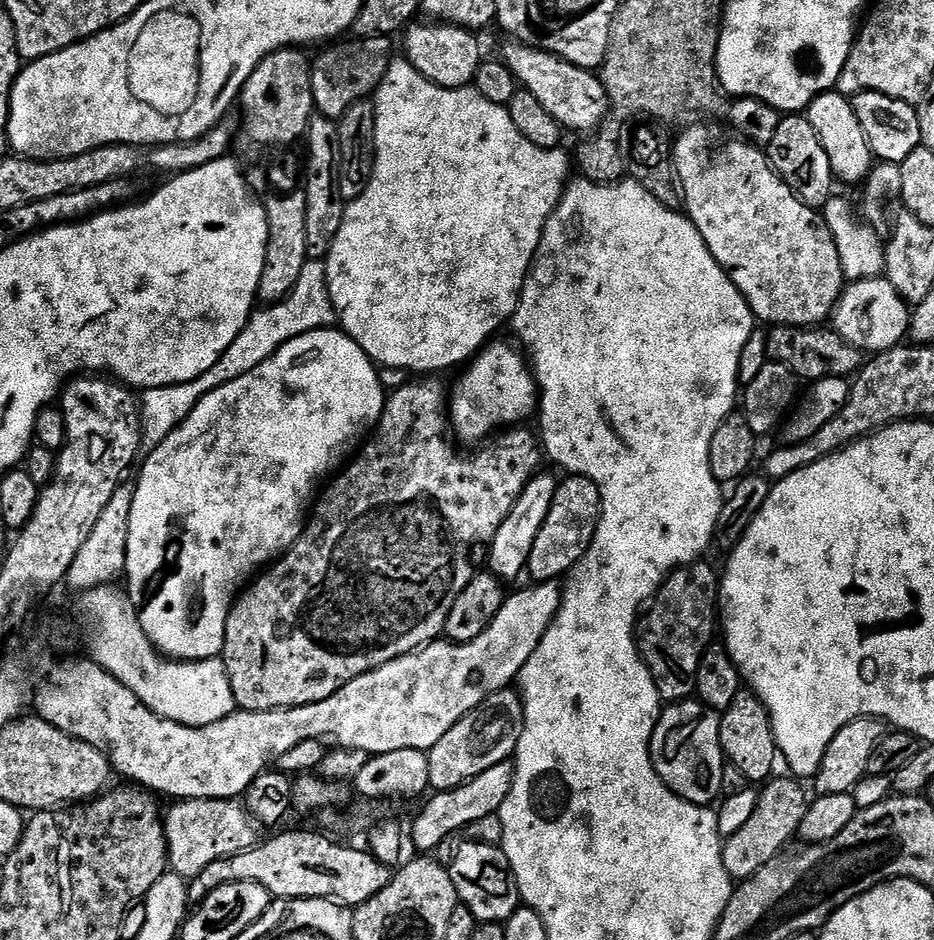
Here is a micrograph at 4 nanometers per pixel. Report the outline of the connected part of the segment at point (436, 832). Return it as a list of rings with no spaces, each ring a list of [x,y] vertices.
[[[511,763],[490,766],[490,770],[486,770],[486,774],[478,774],[478,778],[474,778],[454,790],[429,795],[427,797],[428,805],[417,814],[412,828],[410,824],[411,847],[413,844],[417,848],[415,851],[420,854],[435,853],[435,848],[447,836],[455,837],[463,828],[470,826],[470,822],[478,822],[478,818],[497,815],[512,789],[513,771]]]

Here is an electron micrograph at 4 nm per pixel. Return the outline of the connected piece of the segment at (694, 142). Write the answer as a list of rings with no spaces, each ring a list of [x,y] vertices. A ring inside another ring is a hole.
[[[723,123],[721,124],[692,124],[672,144],[672,157],[678,170],[678,178],[682,178],[683,211],[698,230],[698,234],[702,234],[710,254],[714,254],[716,261],[722,265],[732,285],[746,298],[746,302],[752,308],[752,314],[757,321],[764,323],[765,320],[765,325],[768,326],[789,324],[795,328],[823,325],[827,321],[824,319],[827,316],[829,319],[835,313],[836,303],[839,302],[840,295],[846,287],[842,262],[838,258],[838,246],[834,242],[828,223],[817,209],[811,208],[810,205],[800,201],[800,197],[793,192],[792,187],[772,169],[772,164],[769,162],[767,155],[757,145],[741,138],[737,133],[725,127]]]

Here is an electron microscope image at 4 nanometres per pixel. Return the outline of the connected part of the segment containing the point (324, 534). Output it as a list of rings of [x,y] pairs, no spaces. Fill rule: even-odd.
[[[416,378],[413,380],[416,380],[413,384],[402,385],[393,396],[391,393],[385,399],[384,413],[380,423],[374,429],[374,435],[359,449],[360,457],[358,457],[358,452],[355,459],[343,469],[345,472],[340,477],[337,475],[319,493],[314,507],[311,509],[308,522],[304,525],[304,532],[298,538],[296,545],[275,561],[259,579],[249,583],[243,595],[233,603],[232,613],[228,616],[226,624],[222,659],[228,671],[236,703],[243,711],[275,712],[277,708],[293,708],[294,706],[322,702],[326,698],[330,698],[330,694],[342,690],[342,686],[346,686],[354,678],[372,672],[375,668],[386,666],[386,662],[409,656],[416,649],[433,643],[443,633],[446,618],[450,614],[450,610],[454,610],[454,602],[458,602],[458,594],[462,594],[462,590],[466,590],[466,586],[476,575],[478,571],[476,559],[479,556],[481,559],[482,553],[491,545],[494,534],[498,534],[498,526],[502,526],[504,517],[510,514],[510,510],[514,510],[522,490],[526,490],[528,483],[534,479],[537,472],[541,471],[542,448],[538,443],[537,433],[535,431],[527,432],[527,427],[524,426],[516,426],[497,435],[495,437],[496,444],[489,443],[484,446],[489,446],[489,448],[481,447],[476,450],[481,450],[481,452],[476,452],[473,456],[463,456],[459,452],[461,449],[457,447],[450,435],[449,385],[447,383],[444,385],[440,381],[443,379],[440,378]]]

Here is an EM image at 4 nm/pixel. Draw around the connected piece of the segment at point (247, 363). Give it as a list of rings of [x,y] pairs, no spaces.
[[[310,258],[306,266],[302,266],[302,278],[298,286],[284,300],[277,304],[260,306],[252,313],[246,326],[238,334],[220,361],[206,374],[202,374],[194,382],[150,388],[143,393],[140,400],[140,429],[144,435],[143,447],[151,450],[159,446],[174,429],[184,423],[184,419],[194,410],[194,406],[204,395],[218,386],[262,366],[286,342],[298,338],[307,332],[319,328],[331,328],[337,323],[336,307],[332,305],[328,289],[326,263],[323,259]]]

